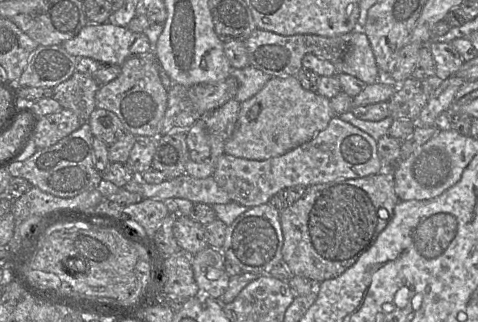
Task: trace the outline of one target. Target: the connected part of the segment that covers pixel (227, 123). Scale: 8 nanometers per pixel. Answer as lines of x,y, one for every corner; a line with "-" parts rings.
232,99
210,114
204,116
207,132
209,134
209,145
211,154
209,160
216,168
217,159
224,154
224,147
232,135
240,112
241,103

